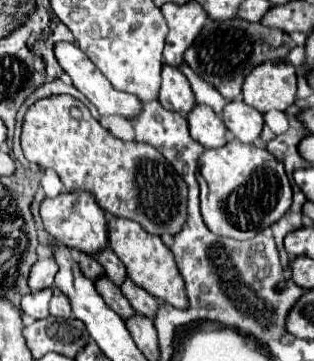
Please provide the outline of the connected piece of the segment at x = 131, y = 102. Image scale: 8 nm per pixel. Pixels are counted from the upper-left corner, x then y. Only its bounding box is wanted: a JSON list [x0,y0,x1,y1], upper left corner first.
[55,42,141,118]

